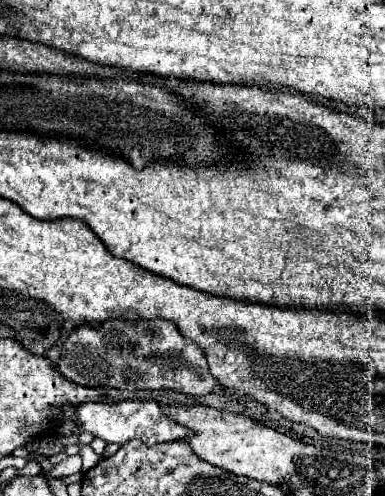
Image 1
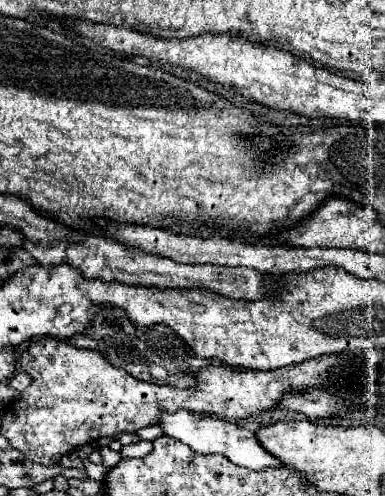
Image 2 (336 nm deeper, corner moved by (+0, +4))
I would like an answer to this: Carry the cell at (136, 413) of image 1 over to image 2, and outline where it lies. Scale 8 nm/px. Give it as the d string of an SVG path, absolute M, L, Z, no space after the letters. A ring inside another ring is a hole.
M177 410L173 414L161 412L159 426L163 428L163 432L167 436L171 436L175 440L181 440L183 444L187 444L189 448L193 448L199 454L223 454L229 460L233 460L235 464L247 466L247 468L255 468L255 470L279 468L281 466L269 452L265 452L259 446L259 442L257 442L253 432L249 432L245 428L239 428L239 426L235 426L231 422L225 422L221 418L215 418L215 416L193 414L193 412L187 412L187 410Z

